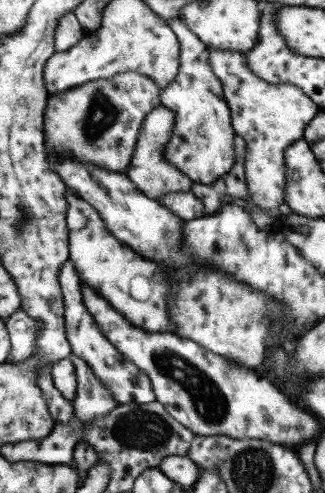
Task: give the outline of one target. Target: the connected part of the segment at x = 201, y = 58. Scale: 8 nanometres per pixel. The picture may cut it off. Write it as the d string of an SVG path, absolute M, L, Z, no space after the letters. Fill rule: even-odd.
M177 17L166 24L176 35L179 46L179 67L173 81L159 94L160 105L172 111L173 129L163 150L164 158L192 182L207 185L223 177L235 157L235 132L230 124L230 109L225 103L220 81L211 71L207 47Z

